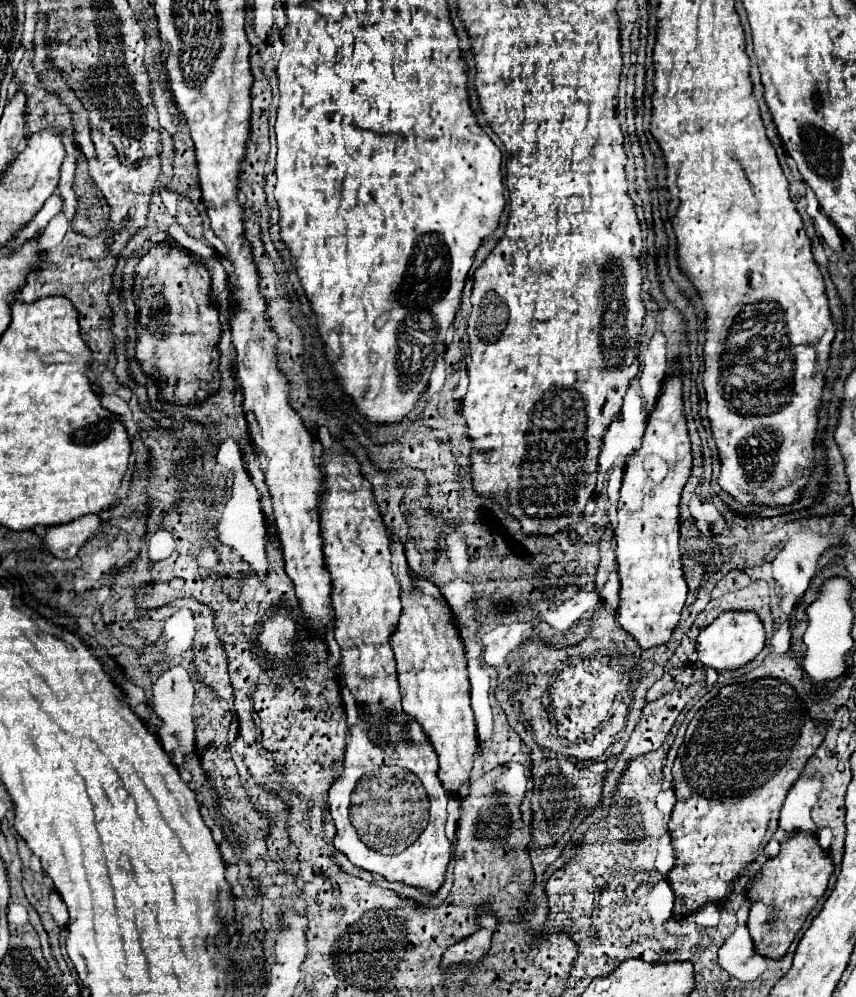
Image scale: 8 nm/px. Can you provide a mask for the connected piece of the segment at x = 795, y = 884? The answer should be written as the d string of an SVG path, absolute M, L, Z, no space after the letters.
M793 831L789 833L789 837L781 843L779 855L769 857L761 869L757 871L757 875L751 879L749 885L749 901L753 903L749 907L749 919L747 919L747 927L749 933L755 941L755 949L759 955L763 957L771 957L771 959L779 959L785 955L785 951L789 949L791 941L795 939L797 931L803 927L809 911L815 907L815 903L819 901L819 897L827 891L827 881L833 873L833 859L831 855L817 843L817 835L809 833L809 831Z

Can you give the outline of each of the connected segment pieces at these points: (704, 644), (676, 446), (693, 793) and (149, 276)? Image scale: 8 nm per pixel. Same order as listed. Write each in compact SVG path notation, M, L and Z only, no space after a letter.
M727 611L721 613L711 625L707 625L697 637L697 655L699 663L715 671L739 669L745 663L753 661L765 647L765 627L757 613L749 611Z
M673 371L663 379L641 447L629 457L617 503L617 565L621 575L619 623L643 649L663 645L679 621L687 597L679 553L679 501L691 477L691 441L683 411L683 375Z
M773 677L725 685L695 713L673 763L677 803L669 819L669 833L675 847L675 867L667 879L675 893L675 915L689 915L709 901L725 901L729 881L763 853L767 841L777 831L785 795L817 745L821 745L825 731L827 723L815 721L807 713L797 691L787 681Z
M153 247L147 251L147 255L141 257L139 265L135 267L135 285L133 295L137 303L137 361L143 365L145 373L153 379L159 379L163 383L161 397L171 397L177 403L195 403L195 391L203 387L207 393L215 391L219 387L219 353L215 349L221 333L217 309L213 301L209 299L209 271L195 263L183 249L179 247Z

